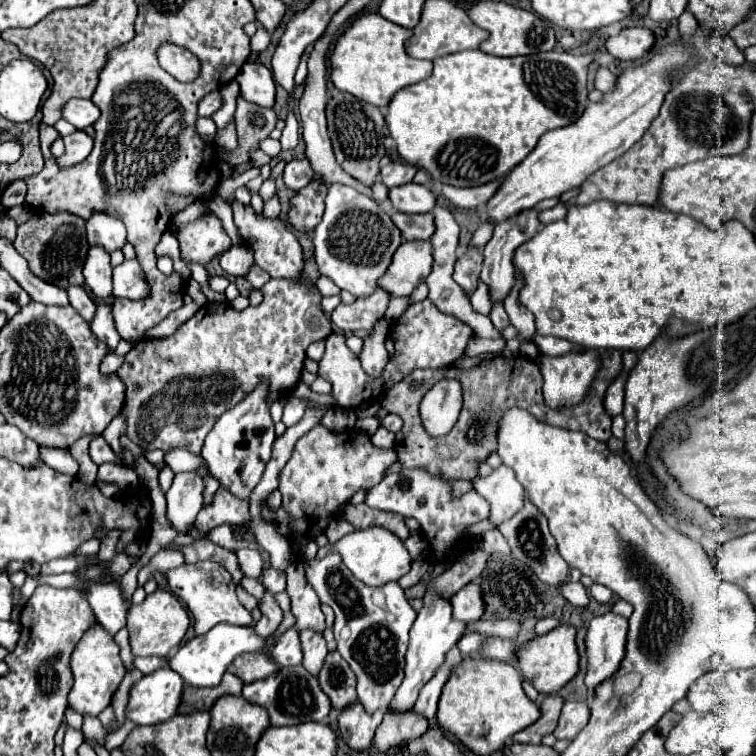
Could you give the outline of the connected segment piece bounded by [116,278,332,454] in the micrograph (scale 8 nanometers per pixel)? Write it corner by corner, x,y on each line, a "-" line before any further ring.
272,278
270,282
264,284
264,300
262,300
260,306
254,306
254,308
250,306
250,308
238,312
232,306
226,306
226,302
208,302
188,322
184,322
172,336
168,336
168,338
154,338
154,340
142,340
142,342
134,344
132,350
126,354
124,364
116,372
120,376
120,380
124,382
124,386
126,386
126,398
124,398
124,406
122,406
122,412
126,416
126,436
134,444
144,448
146,452
156,450
156,448
162,450
162,452
176,450
176,448
186,448
186,450
190,450
194,454
200,454
202,442
204,442
206,434
212,430
214,422
222,416
222,412
226,412
230,406
236,404
236,398
250,394
250,390
258,384
260,378
270,380
270,402
276,400
278,396
286,394
288,386
294,386
300,380
300,374
302,374
302,368
304,368
304,358
306,358
306,348
312,342
316,342
316,340
328,338
328,334
332,332
332,324
326,318
326,314
322,312
320,300
322,300
322,294
318,292
316,286
306,288
306,286
302,286
302,282
286,282
286,278

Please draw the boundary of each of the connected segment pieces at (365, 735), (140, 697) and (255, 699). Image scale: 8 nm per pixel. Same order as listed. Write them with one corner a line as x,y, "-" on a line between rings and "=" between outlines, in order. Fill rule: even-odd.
354,702
354,706
346,706
346,710
342,710
338,716
340,734
342,734
344,742
356,752
370,746
374,732
382,722
382,716
384,716
382,710
378,710
374,714
366,714
366,710
360,702
=
164,666
132,686
126,716
138,726
166,722
176,714
182,692
182,678
170,666
=
302,666
282,668
266,680
256,680
252,684
246,684
242,690
242,696
248,702
266,708
270,714
272,726
292,726
292,724
310,722
310,720
326,720
332,708
330,698
326,698
326,694
322,694
322,688
318,686
318,678
312,676

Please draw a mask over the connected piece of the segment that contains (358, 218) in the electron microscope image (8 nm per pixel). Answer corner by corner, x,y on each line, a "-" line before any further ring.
332,184
326,194
326,210
322,222
314,230
314,256
320,274
336,282
338,288
354,296
372,294
378,278
392,262
392,254
400,246
400,232
390,216
368,196
352,186

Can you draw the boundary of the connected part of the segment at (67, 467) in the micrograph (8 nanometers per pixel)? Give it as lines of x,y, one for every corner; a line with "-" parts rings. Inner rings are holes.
40,446
40,458
52,466
54,470
58,468
64,474
78,474
78,464
70,456
66,448
50,448
50,446

